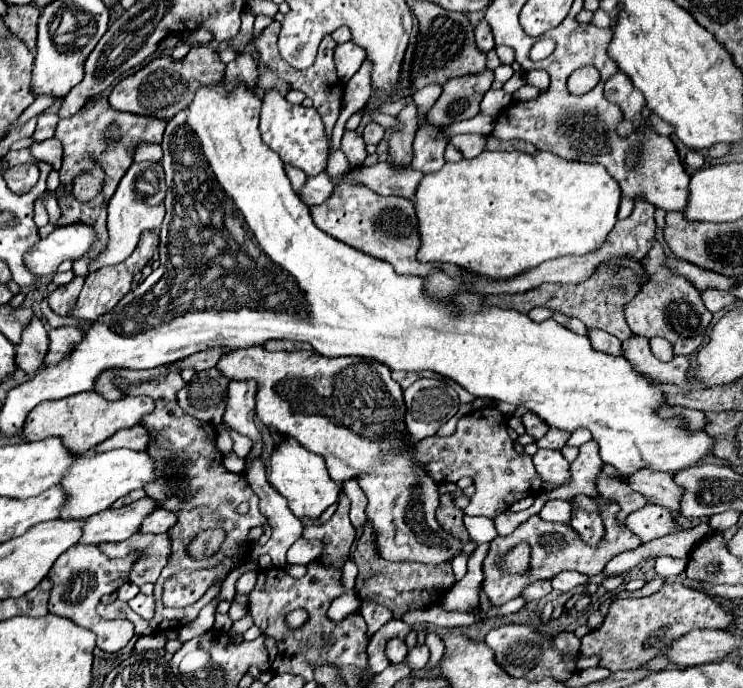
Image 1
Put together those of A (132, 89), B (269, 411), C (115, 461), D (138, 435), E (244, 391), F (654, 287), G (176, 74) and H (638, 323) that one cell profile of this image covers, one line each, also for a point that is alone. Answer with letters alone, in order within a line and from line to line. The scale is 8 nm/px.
A G
B
C
D
E
F H

